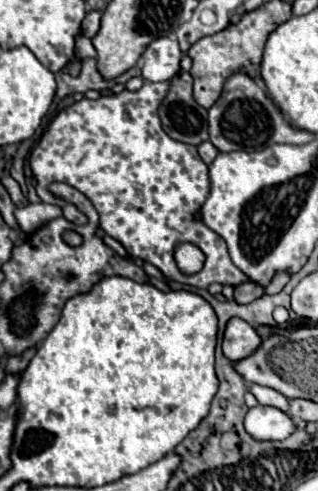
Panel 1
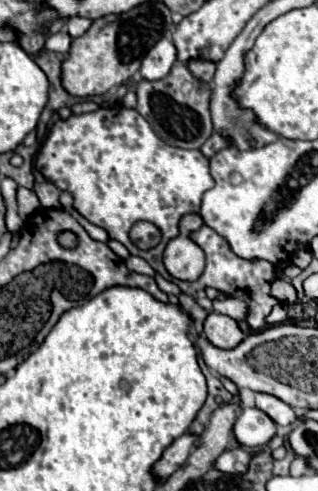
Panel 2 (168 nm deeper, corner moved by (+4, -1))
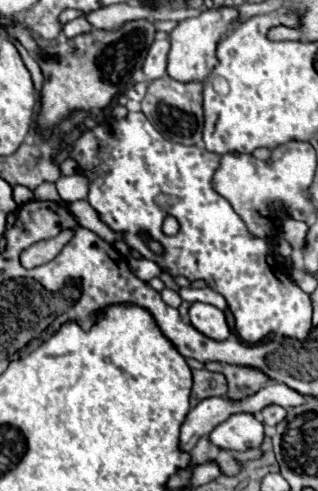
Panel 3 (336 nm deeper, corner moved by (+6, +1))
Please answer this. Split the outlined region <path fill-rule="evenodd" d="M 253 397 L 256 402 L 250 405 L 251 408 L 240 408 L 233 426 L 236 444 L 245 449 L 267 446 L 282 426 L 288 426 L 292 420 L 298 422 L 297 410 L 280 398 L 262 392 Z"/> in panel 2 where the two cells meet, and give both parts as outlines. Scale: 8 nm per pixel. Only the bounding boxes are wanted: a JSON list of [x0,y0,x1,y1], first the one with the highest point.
[[253,392,298,429],[233,405,279,449]]

